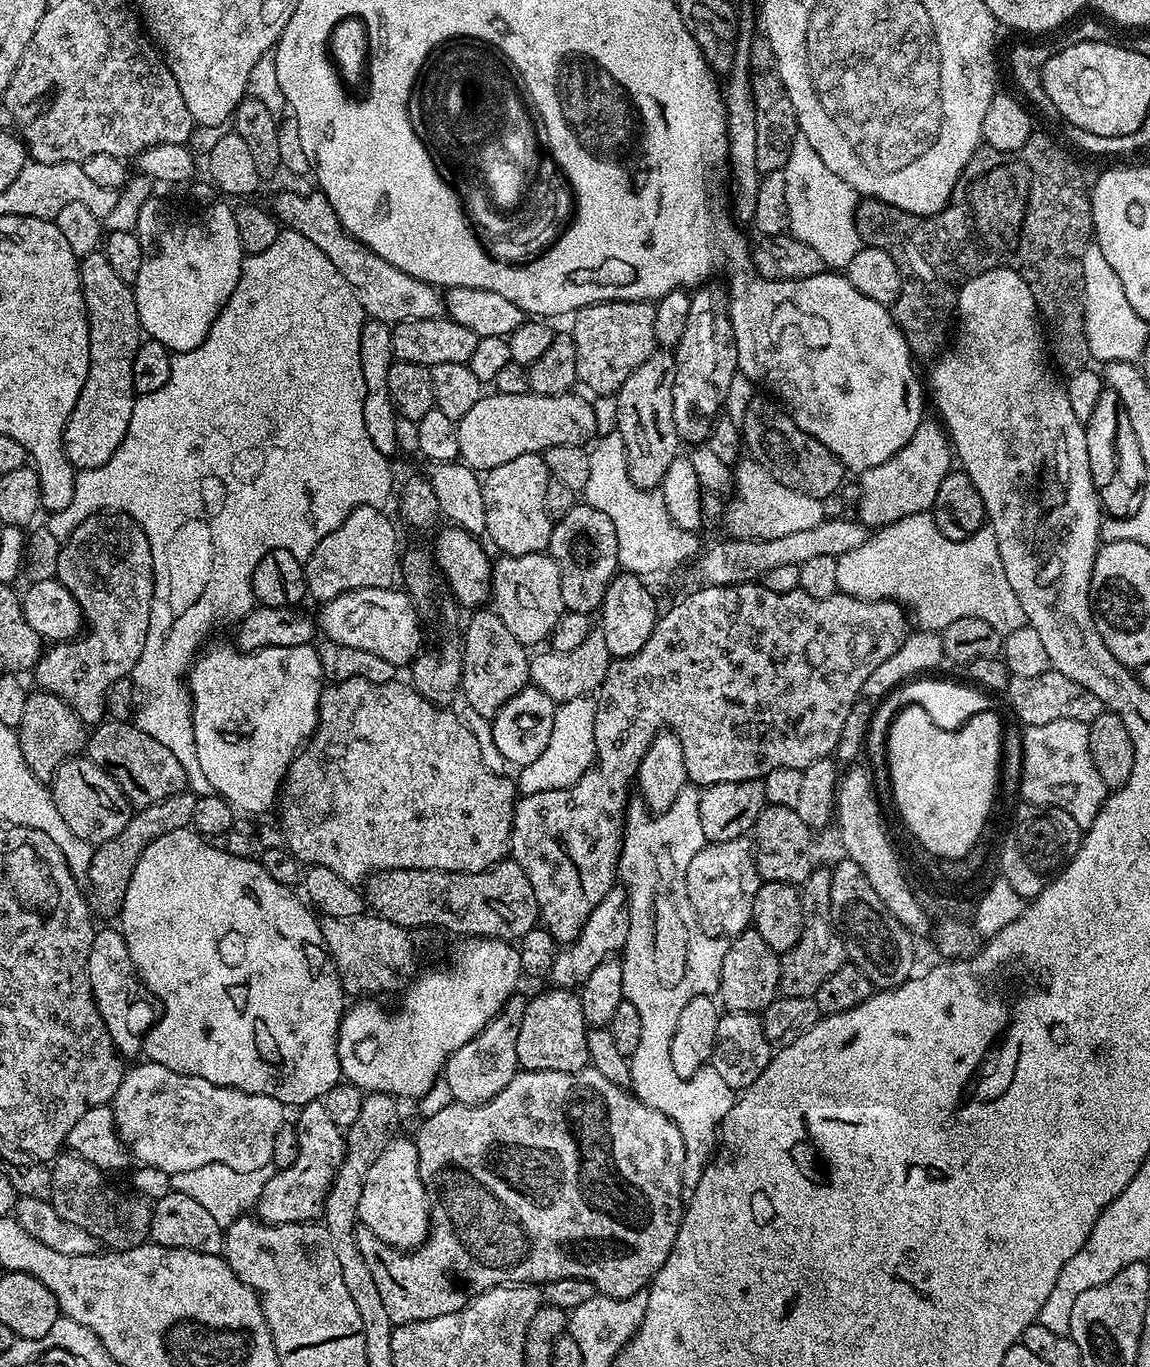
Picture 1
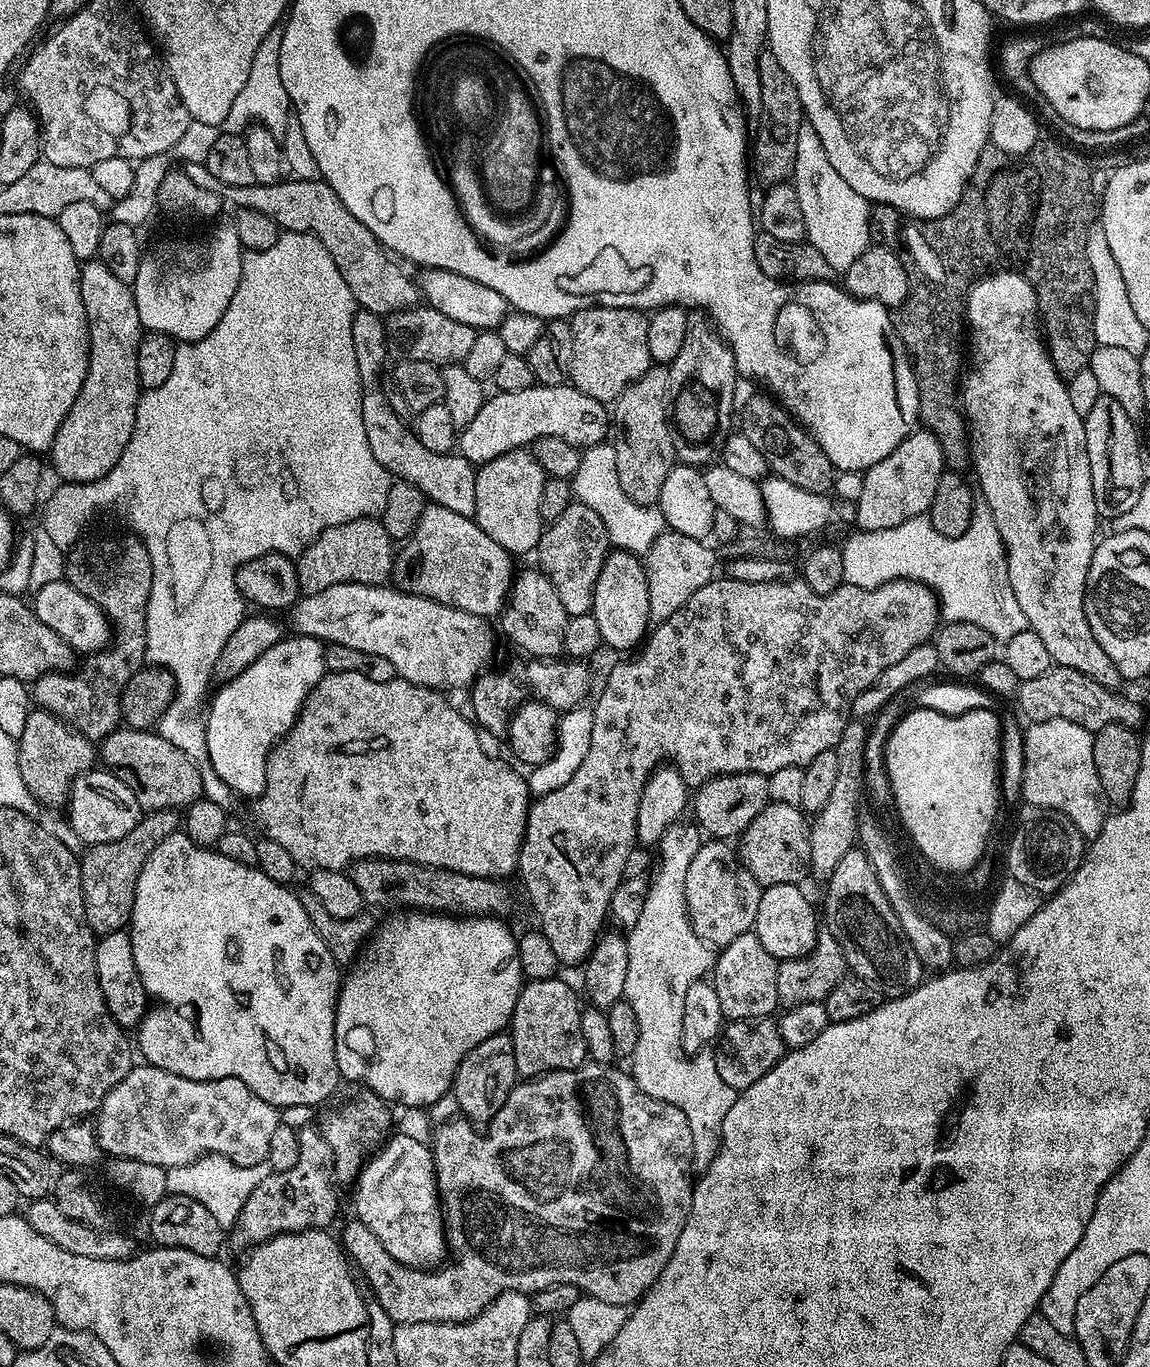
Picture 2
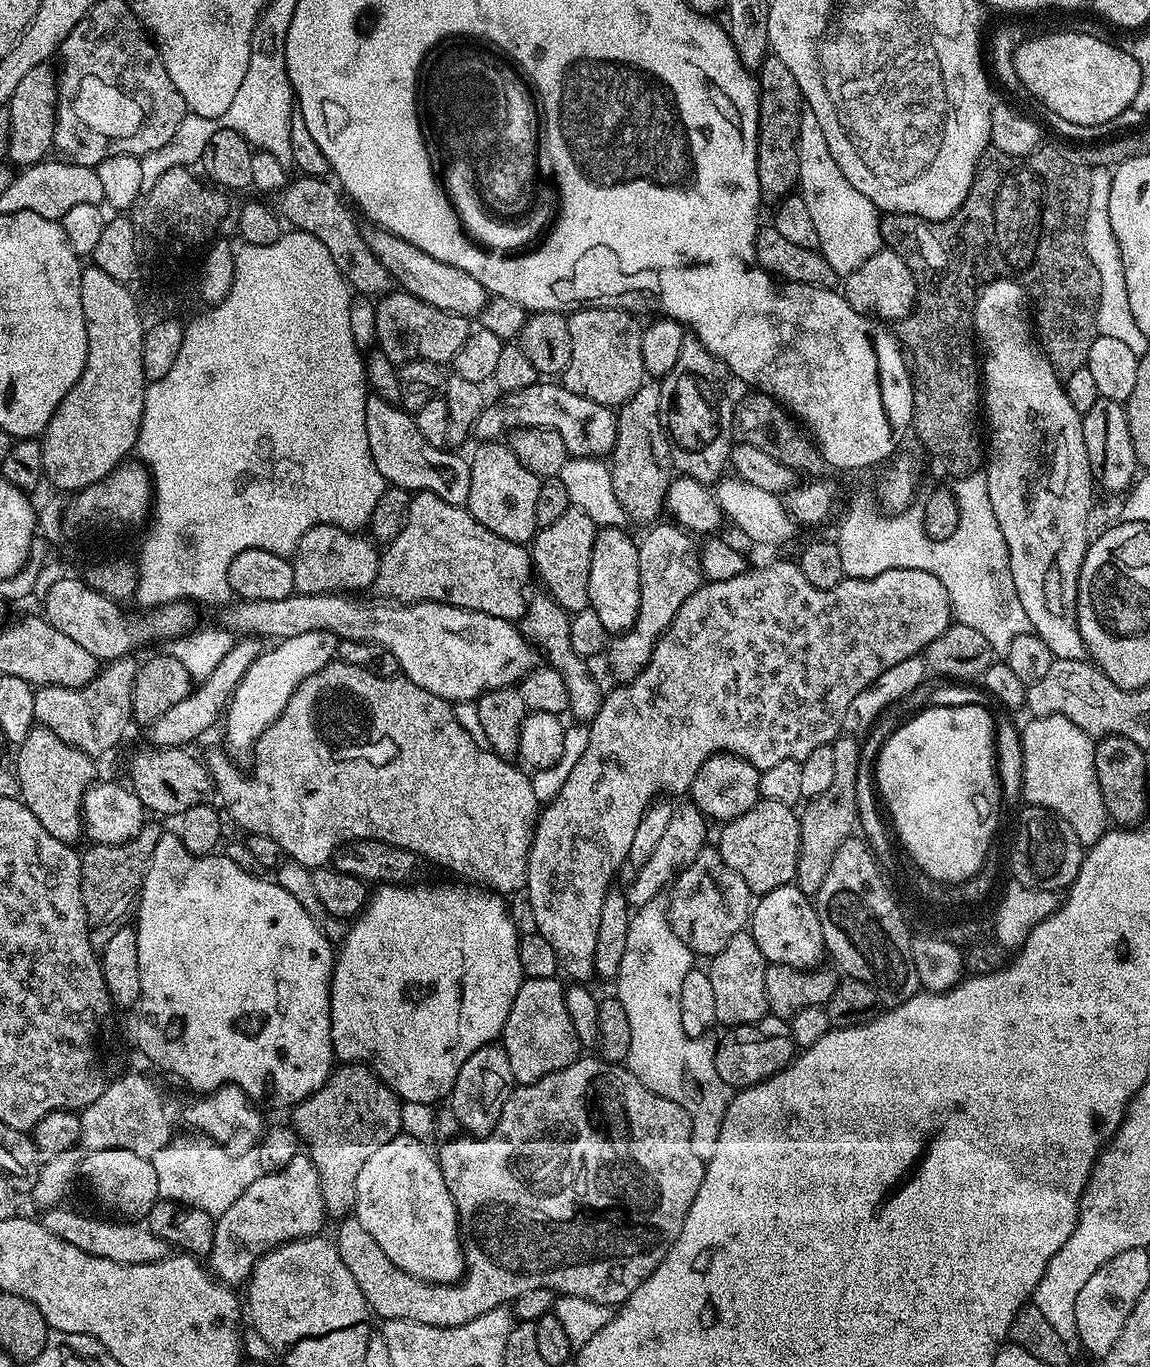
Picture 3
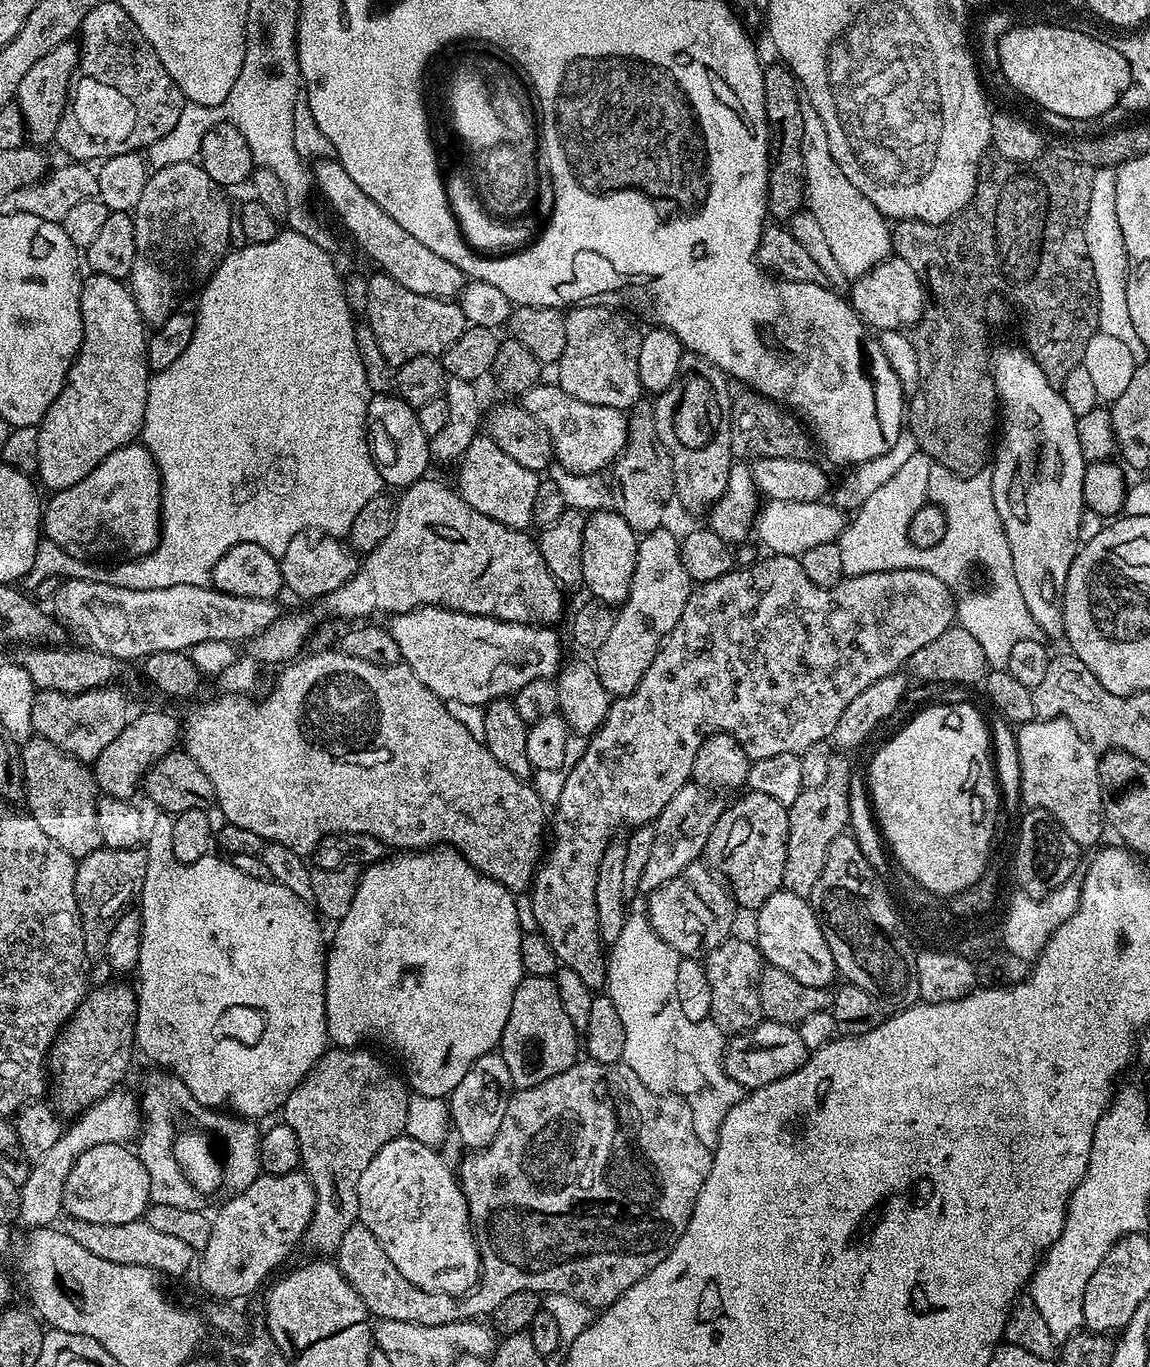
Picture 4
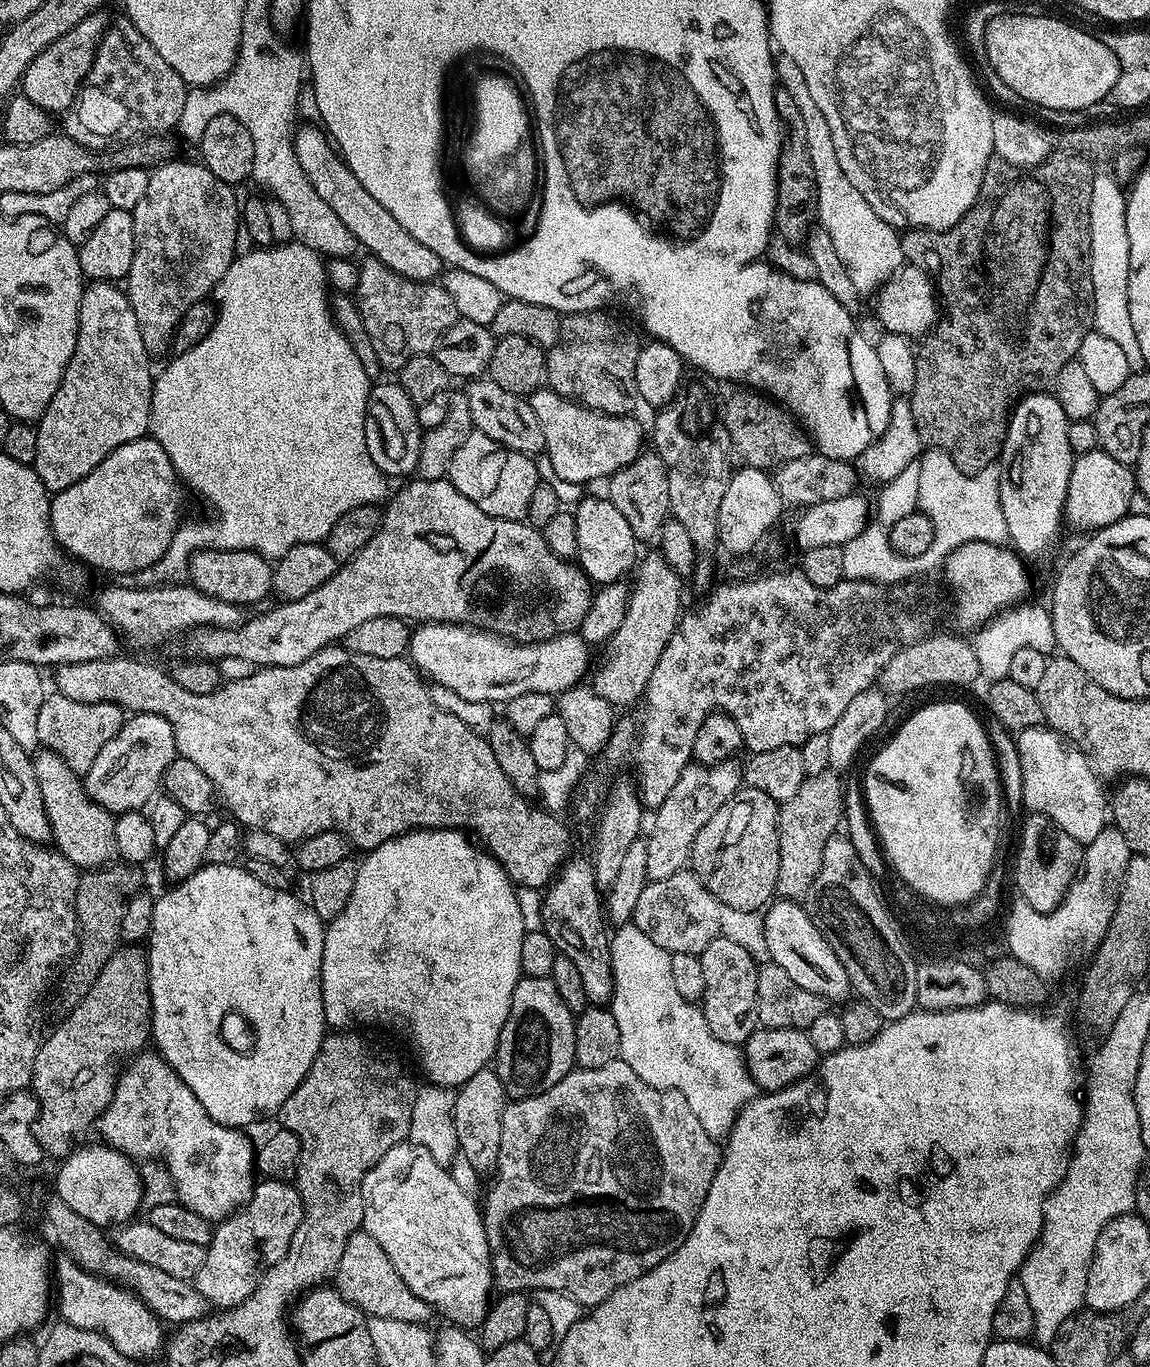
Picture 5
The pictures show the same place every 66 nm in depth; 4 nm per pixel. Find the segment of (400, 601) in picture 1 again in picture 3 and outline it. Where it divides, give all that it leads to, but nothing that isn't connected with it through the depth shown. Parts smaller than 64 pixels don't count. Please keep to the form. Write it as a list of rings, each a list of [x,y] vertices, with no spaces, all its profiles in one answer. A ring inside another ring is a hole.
[[[328,592],[325,596],[293,594],[277,600],[237,599],[223,609],[225,612],[222,624],[229,632],[240,638],[273,636],[273,641],[279,642],[286,638],[294,638],[298,634],[326,630],[334,634],[337,641],[353,640],[363,644],[377,644],[390,650],[390,654],[398,658],[398,666],[407,680],[422,686],[422,690],[430,690],[430,694],[438,694],[438,698],[449,702],[475,701],[476,697],[484,692],[515,685],[537,667],[537,645],[529,640],[513,621],[494,618],[481,612],[471,612],[465,608],[455,608],[449,604],[435,604],[433,600],[426,600],[423,604],[402,604],[381,602],[379,599],[376,599],[377,601],[356,599],[360,598],[352,594],[334,592]]]

